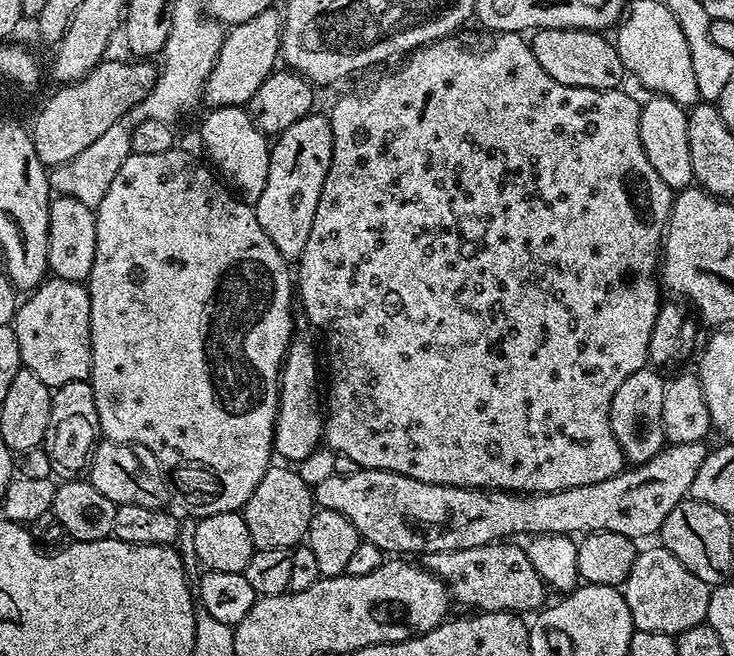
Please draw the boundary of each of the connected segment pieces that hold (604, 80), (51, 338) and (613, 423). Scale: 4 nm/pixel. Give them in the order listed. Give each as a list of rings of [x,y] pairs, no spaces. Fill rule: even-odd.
[[[540,29],[531,33],[530,43],[538,66],[542,66],[554,82],[562,82],[562,86],[610,90],[623,85],[626,73],[615,43],[606,37],[599,31],[586,29]]]
[[[48,278],[25,300],[14,317],[21,365],[38,374],[53,390],[66,386],[66,382],[88,380],[92,374],[92,343],[87,287],[81,282]]]
[[[646,366],[630,374],[630,378],[618,386],[614,402],[610,402],[610,426],[614,430],[614,438],[618,438],[625,461],[632,466],[646,463],[666,447],[662,426],[662,398],[666,380],[655,371],[659,372],[655,367]]]

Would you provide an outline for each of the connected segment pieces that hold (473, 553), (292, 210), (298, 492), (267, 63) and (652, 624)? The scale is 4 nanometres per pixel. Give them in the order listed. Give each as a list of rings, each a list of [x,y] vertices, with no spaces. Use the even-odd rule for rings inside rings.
[[[516,542],[483,544],[466,550],[430,552],[423,557],[423,567],[433,572],[448,587],[451,599],[465,604],[465,609],[481,612],[528,614],[545,607],[546,585],[538,570],[530,564],[523,547]]]
[[[309,114],[298,118],[294,126],[286,126],[271,145],[270,174],[262,198],[255,202],[258,226],[266,230],[266,238],[278,246],[289,262],[299,261],[302,250],[310,238],[310,226],[314,226],[314,214],[318,214],[318,198],[322,198],[322,186],[332,161],[332,122],[327,115]]]
[[[270,466],[262,474],[262,482],[254,486],[254,494],[244,504],[242,515],[250,530],[250,538],[257,550],[262,548],[295,548],[307,537],[310,518],[314,511],[314,492],[302,482],[295,467]]]
[[[273,6],[262,10],[258,18],[250,18],[250,22],[231,25],[224,32],[220,53],[210,70],[205,82],[203,103],[209,109],[238,108],[247,105],[254,98],[258,86],[266,82],[266,78],[277,67],[281,59],[280,31],[284,18],[279,7]],[[277,60],[277,64],[276,64]]]
[[[662,546],[637,551],[636,561],[622,585],[624,601],[630,610],[632,627],[637,632],[658,630],[658,634],[676,636],[690,626],[705,623],[708,618],[712,588],[702,578],[690,574],[670,550]]]

